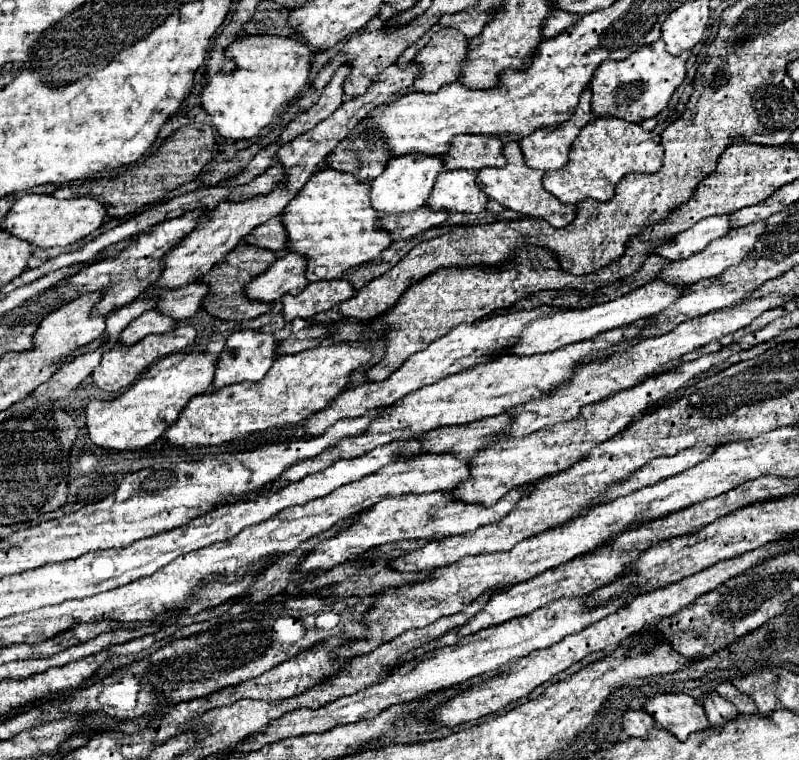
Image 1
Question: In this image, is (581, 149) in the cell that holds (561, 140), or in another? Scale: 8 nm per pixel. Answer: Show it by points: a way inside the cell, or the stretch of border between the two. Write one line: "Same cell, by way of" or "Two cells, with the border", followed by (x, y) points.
Two cells, with the border (544, 172), (562, 169), (569, 162), (569, 153), (575, 137), (594, 118)

